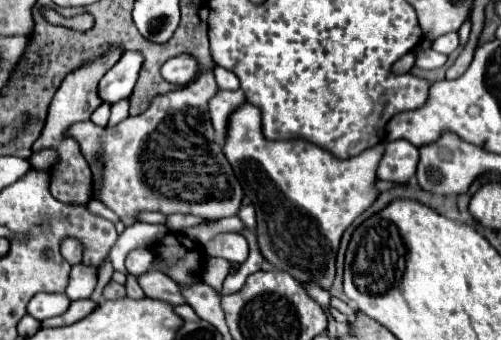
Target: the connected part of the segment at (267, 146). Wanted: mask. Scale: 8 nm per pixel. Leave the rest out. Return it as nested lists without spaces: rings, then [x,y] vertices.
[[[245,103],[229,119],[229,133],[223,153],[233,165],[245,195],[257,209],[257,239],[263,257],[273,263],[275,269],[291,273],[297,281],[315,281],[323,289],[329,289],[335,277],[335,255],[343,231],[375,201],[379,193],[373,187],[373,181],[375,169],[385,153],[385,141],[351,159],[339,159],[327,149],[303,139],[272,141],[261,133],[261,109]]]

